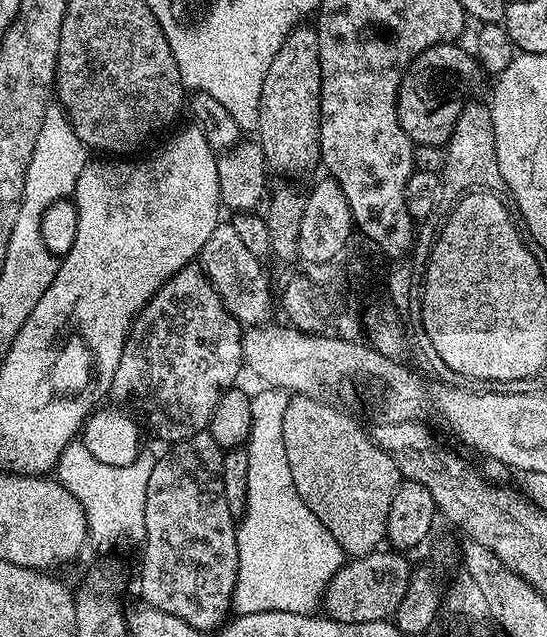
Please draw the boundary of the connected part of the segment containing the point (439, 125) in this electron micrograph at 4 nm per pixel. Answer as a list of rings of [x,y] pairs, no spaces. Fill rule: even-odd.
[[[444,42],[415,56],[397,89],[397,115],[403,132],[418,146],[444,147],[467,105],[465,97],[480,84],[481,78],[483,71],[476,57],[461,44]]]

